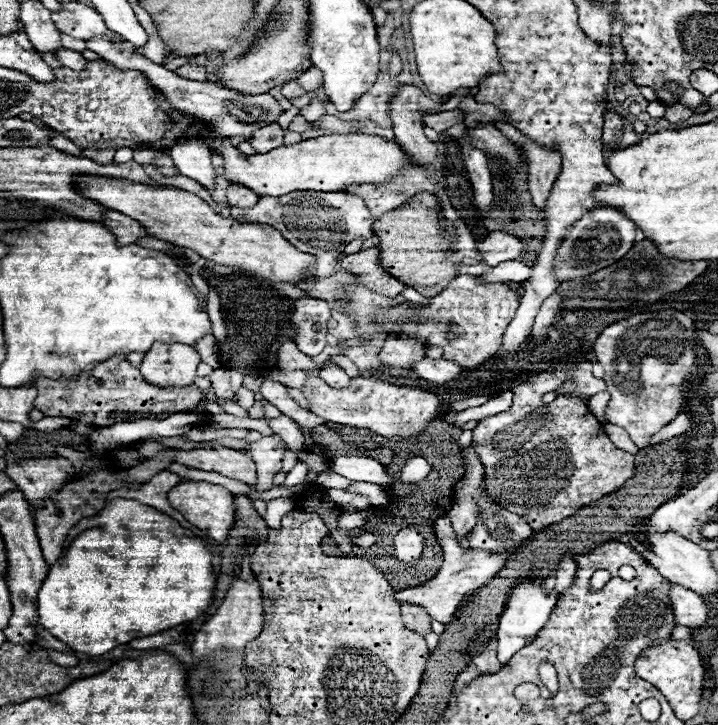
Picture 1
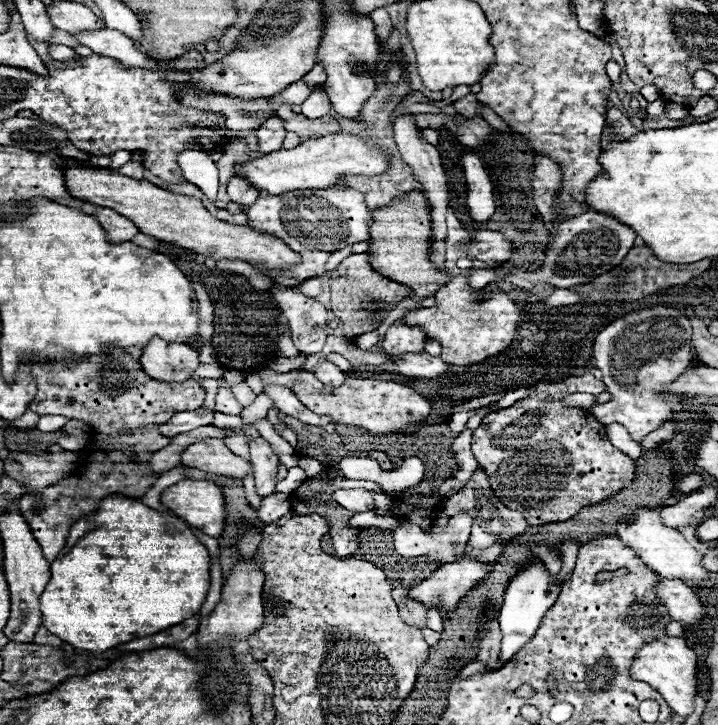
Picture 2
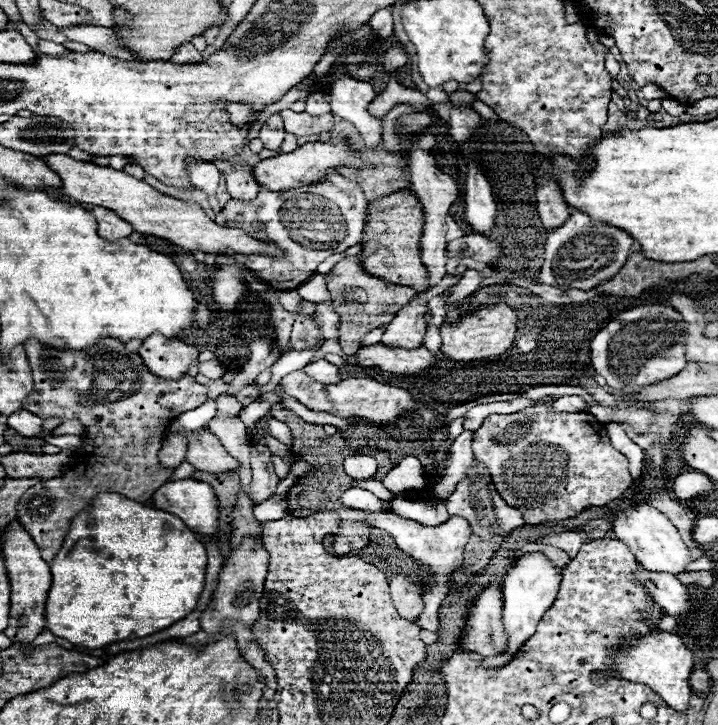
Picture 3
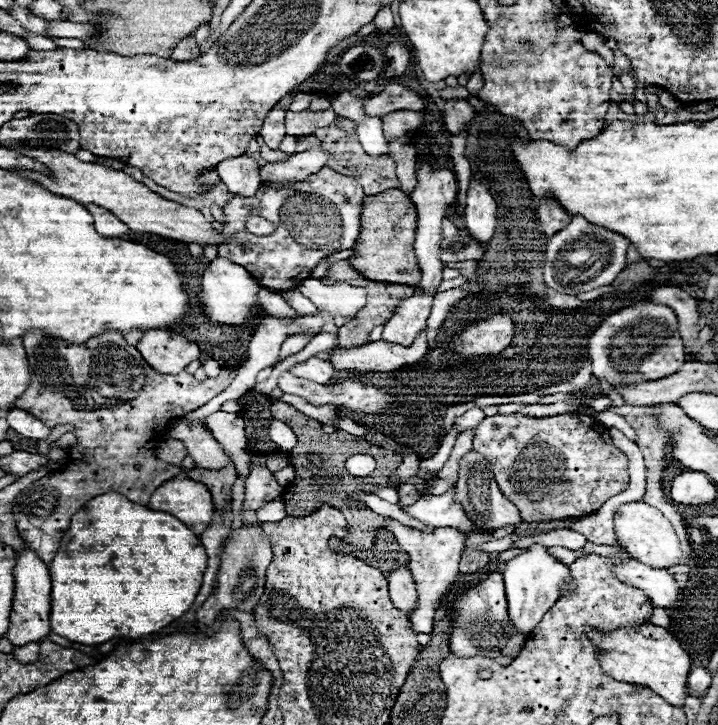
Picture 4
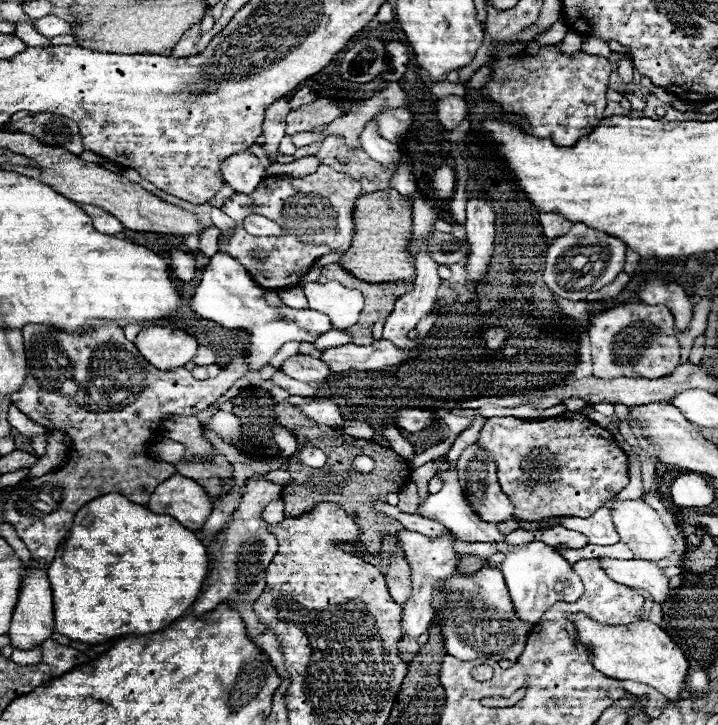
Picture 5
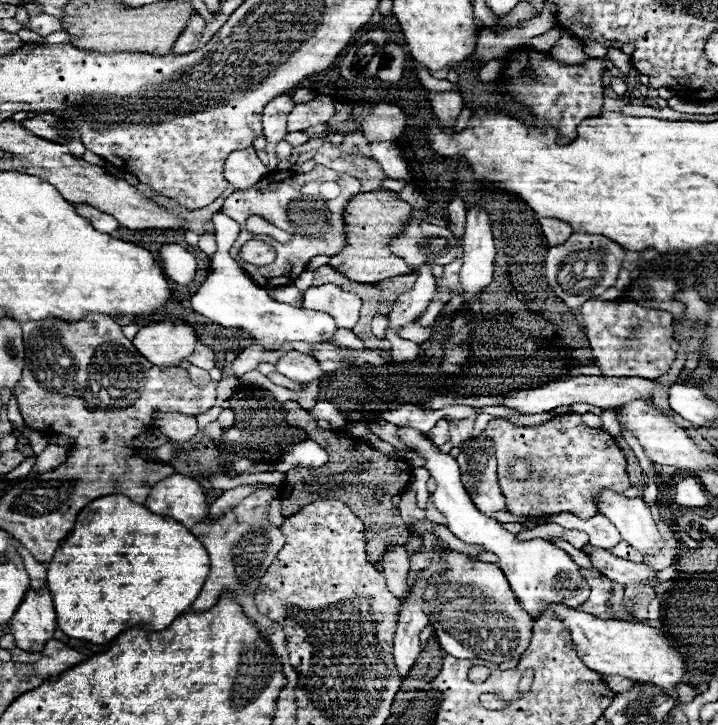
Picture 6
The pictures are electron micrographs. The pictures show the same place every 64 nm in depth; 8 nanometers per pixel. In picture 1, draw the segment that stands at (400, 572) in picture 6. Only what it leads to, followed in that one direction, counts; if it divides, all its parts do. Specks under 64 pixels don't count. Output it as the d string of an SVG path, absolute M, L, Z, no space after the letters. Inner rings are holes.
M402 604L400 610L402 610L402 620L408 628L412 628L414 632L418 632L422 636L426 632L430 632L430 620L432 618L428 616L428 612L424 608L420 608L416 604Z

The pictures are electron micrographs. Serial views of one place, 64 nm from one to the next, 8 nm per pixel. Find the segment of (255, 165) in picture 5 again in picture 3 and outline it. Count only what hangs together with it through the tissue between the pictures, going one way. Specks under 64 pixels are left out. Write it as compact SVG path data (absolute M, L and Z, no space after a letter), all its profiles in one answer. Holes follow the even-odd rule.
M224 160L214 162L220 172L224 172L226 186L232 198L236 200L254 200L258 194L260 184L256 184L256 178L252 176L252 166L232 166Z

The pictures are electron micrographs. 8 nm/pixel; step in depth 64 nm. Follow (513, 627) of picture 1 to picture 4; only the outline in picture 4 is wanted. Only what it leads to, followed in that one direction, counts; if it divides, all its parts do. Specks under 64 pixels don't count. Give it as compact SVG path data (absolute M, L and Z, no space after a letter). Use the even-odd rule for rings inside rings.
M532 544L518 556L514 556L510 562L502 566L502 576L506 584L506 596L508 596L508 616L512 626L522 630L524 634L530 634L536 624L542 620L542 616L556 604L556 600L564 594L572 594L576 590L576 584L568 572L568 566L556 560L546 546Z

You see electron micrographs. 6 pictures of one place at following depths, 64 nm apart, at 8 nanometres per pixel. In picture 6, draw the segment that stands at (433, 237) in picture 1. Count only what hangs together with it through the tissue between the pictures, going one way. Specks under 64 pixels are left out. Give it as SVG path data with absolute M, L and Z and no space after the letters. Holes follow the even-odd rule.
M392 190L360 192L360 196L354 196L354 200L348 202L348 208L344 208L344 230L348 236L348 248L332 256L328 264L336 268L340 274L348 276L350 280L360 282L376 282L386 280L390 276L402 276L412 272L412 268L406 266L404 260L400 260L388 250L388 242L402 232L404 222L410 218L410 214L410 204L400 200L400 196Z

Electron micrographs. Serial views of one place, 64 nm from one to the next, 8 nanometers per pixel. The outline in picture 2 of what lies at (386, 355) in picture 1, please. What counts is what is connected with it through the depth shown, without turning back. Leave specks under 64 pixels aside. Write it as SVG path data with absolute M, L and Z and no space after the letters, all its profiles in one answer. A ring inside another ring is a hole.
M400 318L388 328L382 340L382 348L390 356L402 356L404 352L422 352L424 340L426 336L420 332L420 328L408 328L408 324L404 324Z

